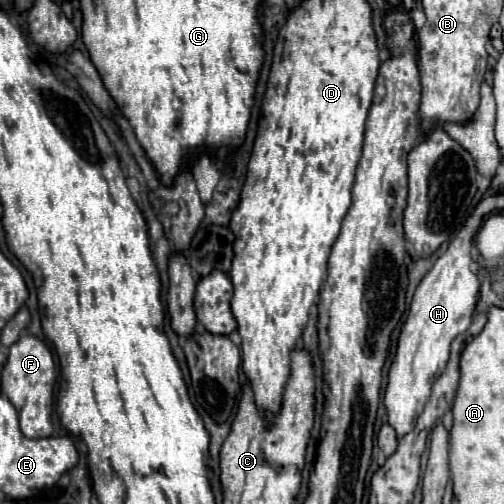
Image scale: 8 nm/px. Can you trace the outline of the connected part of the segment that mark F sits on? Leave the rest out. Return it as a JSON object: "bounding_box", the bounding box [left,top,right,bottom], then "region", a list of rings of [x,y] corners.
{"bounding_box":[1,334,55,438],"region":[[[23,334],[9,348],[1,372],[1,392],[9,398],[19,414],[19,426],[27,438],[47,438],[54,434],[51,420],[54,405],[55,362],[49,348],[35,336]]]}

